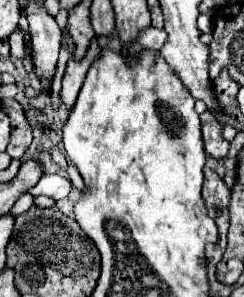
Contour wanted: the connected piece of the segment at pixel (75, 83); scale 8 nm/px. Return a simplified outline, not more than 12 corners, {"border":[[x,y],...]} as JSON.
{"border":[[93,40],[83,60],[69,60],[61,100],[73,108],[91,62],[99,54]]}

